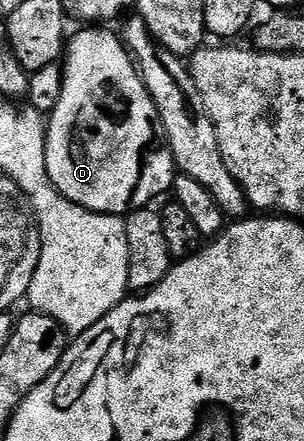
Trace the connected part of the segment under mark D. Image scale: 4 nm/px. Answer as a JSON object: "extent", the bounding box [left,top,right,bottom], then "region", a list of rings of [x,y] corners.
{"extent":[46,25,177,217],"region":[[[91,25],[87,31],[70,36],[62,60],[63,88],[55,108],[46,120],[47,172],[53,185],[69,201],[81,205],[99,215],[126,217],[142,207],[151,207],[158,195],[172,190],[177,176],[175,158],[162,123],[159,109],[145,85],[143,76],[126,42],[111,31],[102,31],[99,25]]]}

